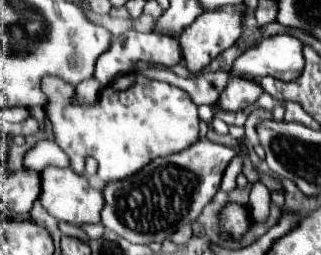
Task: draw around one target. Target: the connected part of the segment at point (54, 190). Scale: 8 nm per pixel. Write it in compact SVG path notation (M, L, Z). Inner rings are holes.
M46 166L40 176L42 176L40 202L56 220L64 220L76 226L84 222L100 222L100 210L104 206L104 198L100 190L90 186L86 176L76 174L72 168L58 168L58 166Z

